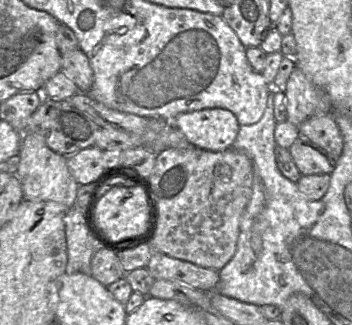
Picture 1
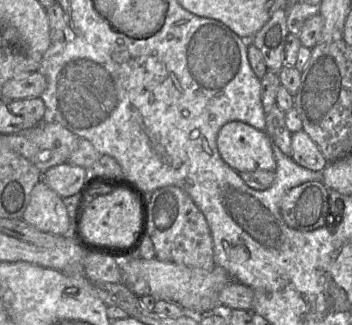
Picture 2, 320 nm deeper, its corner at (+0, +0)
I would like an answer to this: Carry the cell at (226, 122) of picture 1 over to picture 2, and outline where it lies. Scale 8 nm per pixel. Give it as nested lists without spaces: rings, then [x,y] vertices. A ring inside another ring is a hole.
[[[237,120],[223,125],[217,136],[221,158],[238,173],[275,171],[272,142],[265,131]]]

